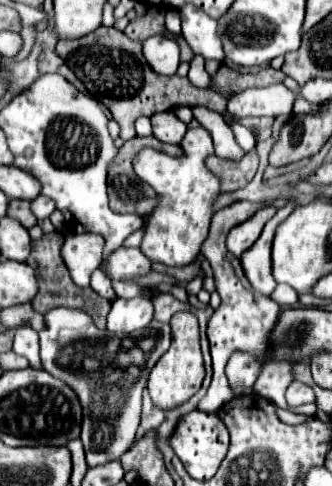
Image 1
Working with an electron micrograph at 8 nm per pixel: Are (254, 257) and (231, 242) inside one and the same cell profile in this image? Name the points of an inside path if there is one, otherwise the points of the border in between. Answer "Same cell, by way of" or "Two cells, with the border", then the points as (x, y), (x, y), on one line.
Two cells, with the border (239, 258), (244, 251), (250, 249), (258, 240), (264, 225), (276, 214), (278, 205)

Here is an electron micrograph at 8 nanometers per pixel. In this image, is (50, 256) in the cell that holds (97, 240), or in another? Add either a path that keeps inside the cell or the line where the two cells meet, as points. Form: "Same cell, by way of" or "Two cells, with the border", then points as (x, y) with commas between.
Two cells, with the border (66, 236), (61, 254), (70, 272), (70, 277), (78, 287), (90, 288)

